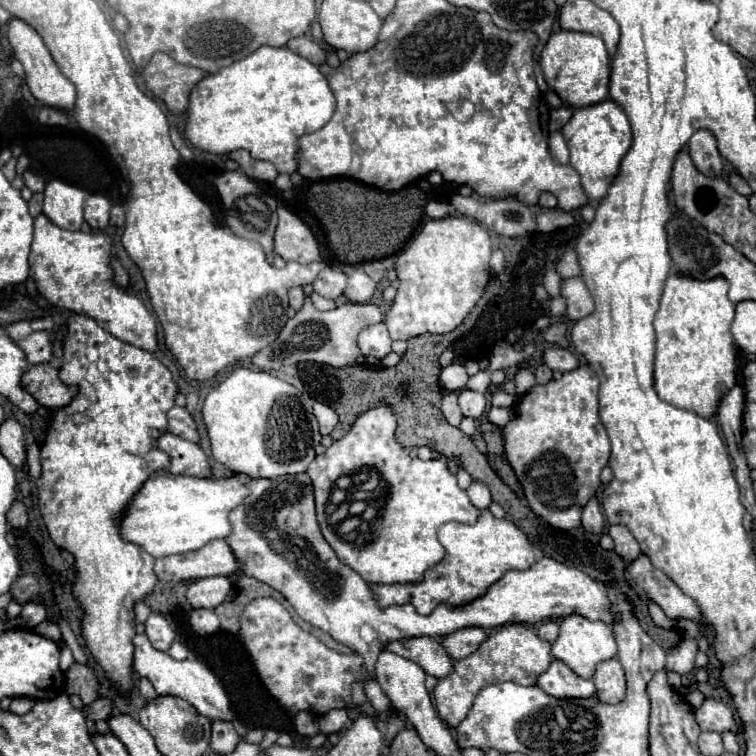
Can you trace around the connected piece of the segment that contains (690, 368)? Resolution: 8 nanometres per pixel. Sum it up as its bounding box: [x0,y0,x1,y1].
[655,274,735,416]

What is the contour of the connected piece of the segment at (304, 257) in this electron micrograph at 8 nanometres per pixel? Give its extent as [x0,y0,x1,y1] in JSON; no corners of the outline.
[273,206,319,264]

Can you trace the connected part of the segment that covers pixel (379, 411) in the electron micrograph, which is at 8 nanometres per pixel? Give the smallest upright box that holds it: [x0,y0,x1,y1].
[307,406,481,584]

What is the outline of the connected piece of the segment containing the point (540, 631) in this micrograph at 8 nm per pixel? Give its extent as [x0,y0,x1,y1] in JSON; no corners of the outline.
[537,620,559,642]

